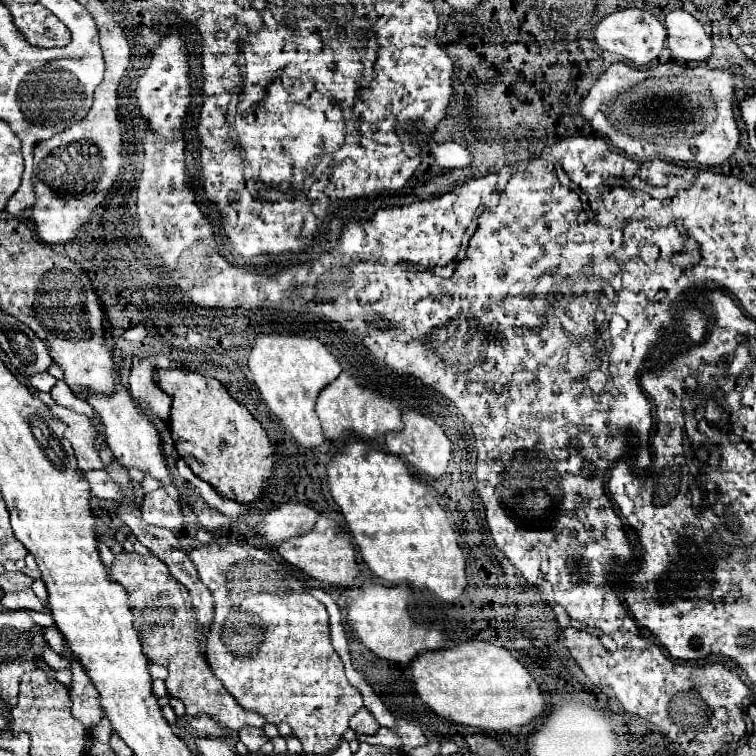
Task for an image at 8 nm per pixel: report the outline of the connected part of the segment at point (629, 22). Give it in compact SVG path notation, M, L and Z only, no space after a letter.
M625 8L615 14L609 14L597 24L593 34L603 50L621 54L633 64L649 64L651 60L659 58L665 44L665 26L649 10L639 10L639 8Z

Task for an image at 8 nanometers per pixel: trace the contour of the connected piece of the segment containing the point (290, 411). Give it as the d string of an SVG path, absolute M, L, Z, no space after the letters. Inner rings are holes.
M265 334L249 352L247 366L252 382L261 392L261 400L271 410L271 414L279 418L283 428L297 440L297 444L303 448L321 446L325 436L315 414L315 400L319 392L329 386L343 370L327 346L321 340L305 336Z

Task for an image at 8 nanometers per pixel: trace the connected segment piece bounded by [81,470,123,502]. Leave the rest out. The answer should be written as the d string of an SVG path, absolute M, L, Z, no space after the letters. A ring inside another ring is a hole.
M95 470L95 472L81 472L81 476L89 482L91 486L91 496L95 498L105 498L105 500L123 500L121 490L117 488L117 484L111 482L111 478L107 476L105 470Z

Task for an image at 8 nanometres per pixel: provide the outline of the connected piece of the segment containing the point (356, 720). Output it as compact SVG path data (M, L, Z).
M361 708L353 718L351 718L351 724L349 724L357 734L365 734L365 736L371 736L379 730L379 724L375 722L375 718L371 716L371 712L367 708Z

